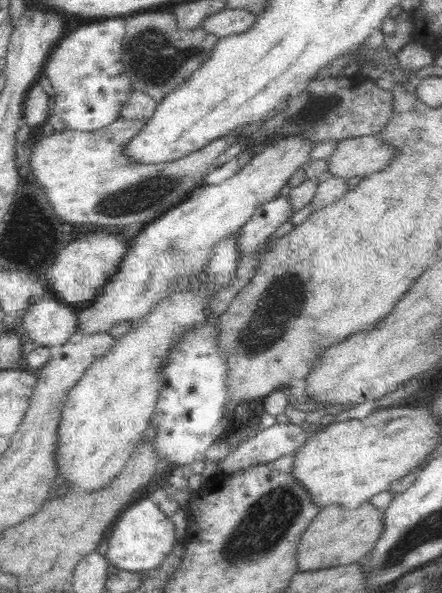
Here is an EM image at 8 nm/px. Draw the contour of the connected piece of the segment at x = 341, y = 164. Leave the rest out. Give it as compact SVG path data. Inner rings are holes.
M375 134L342 140L338 142L333 153L327 157L328 173L336 177L350 179L351 177L364 177L376 173L384 169L394 159L397 152L395 148L388 148L386 142L377 139Z

